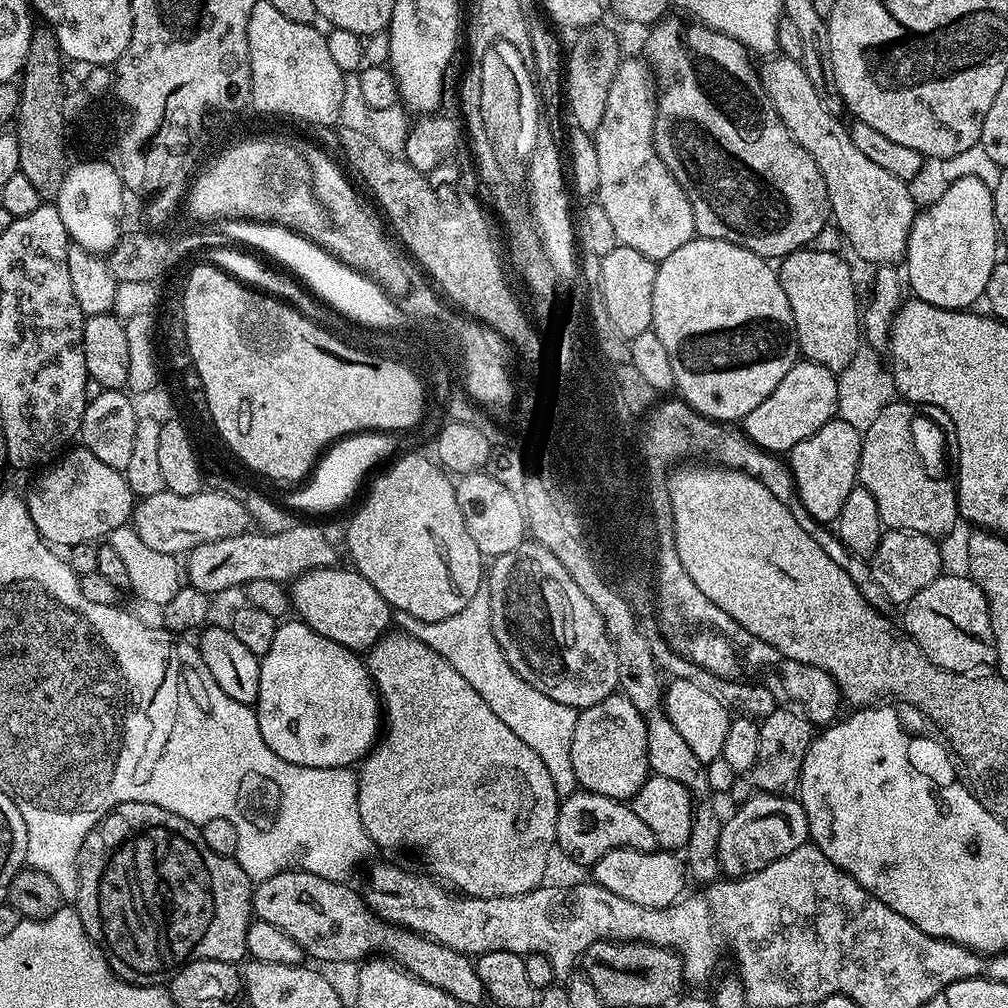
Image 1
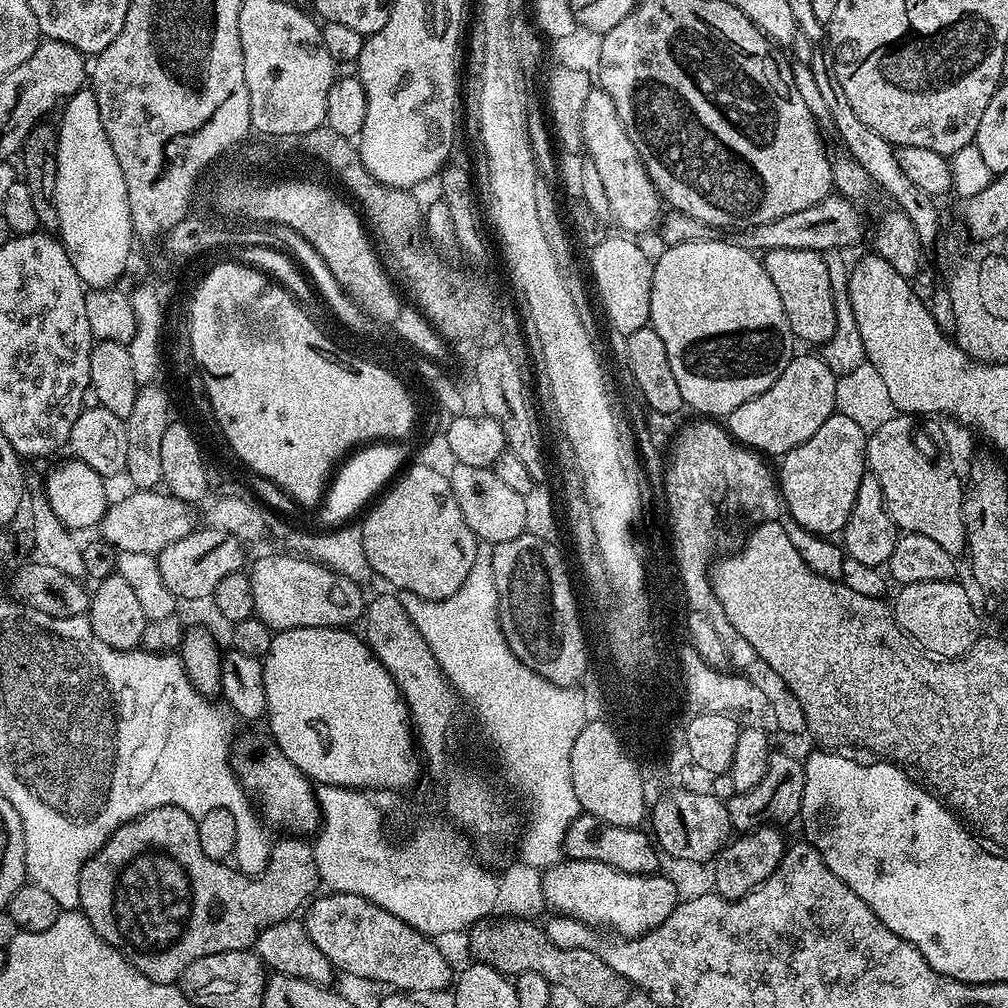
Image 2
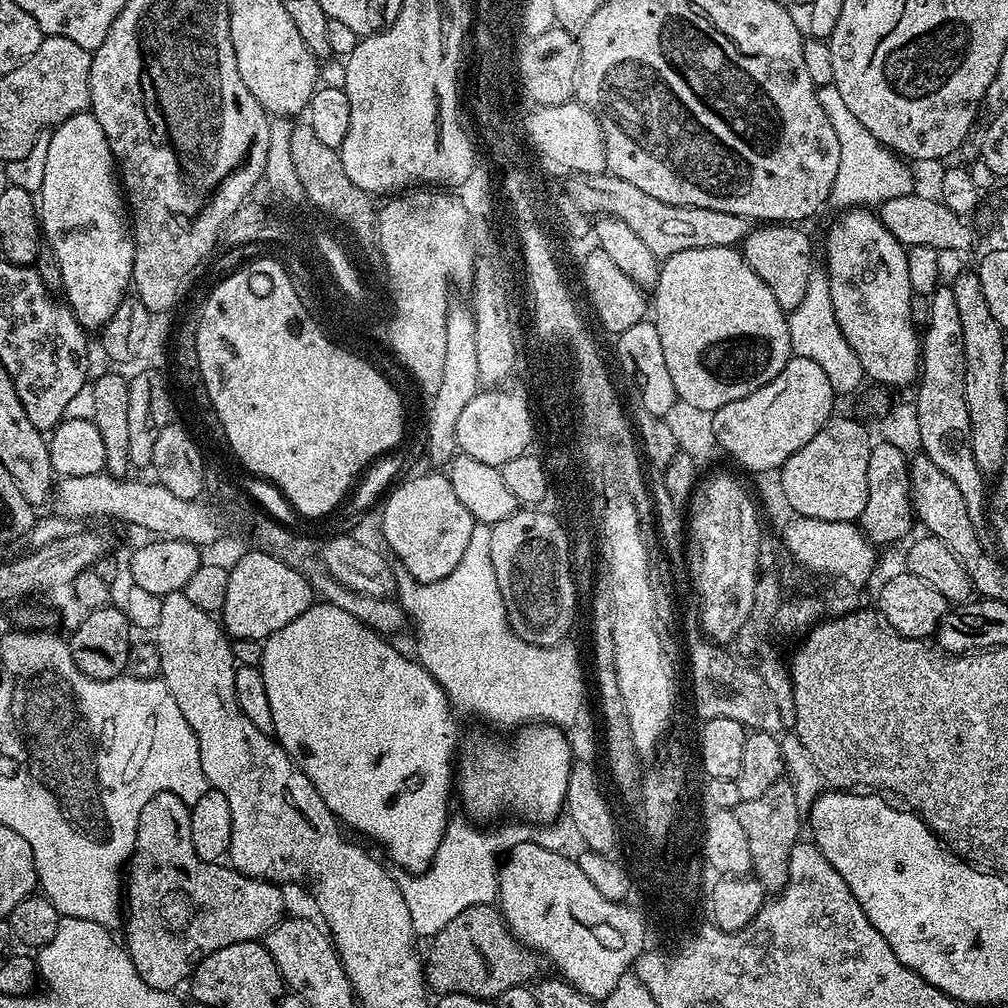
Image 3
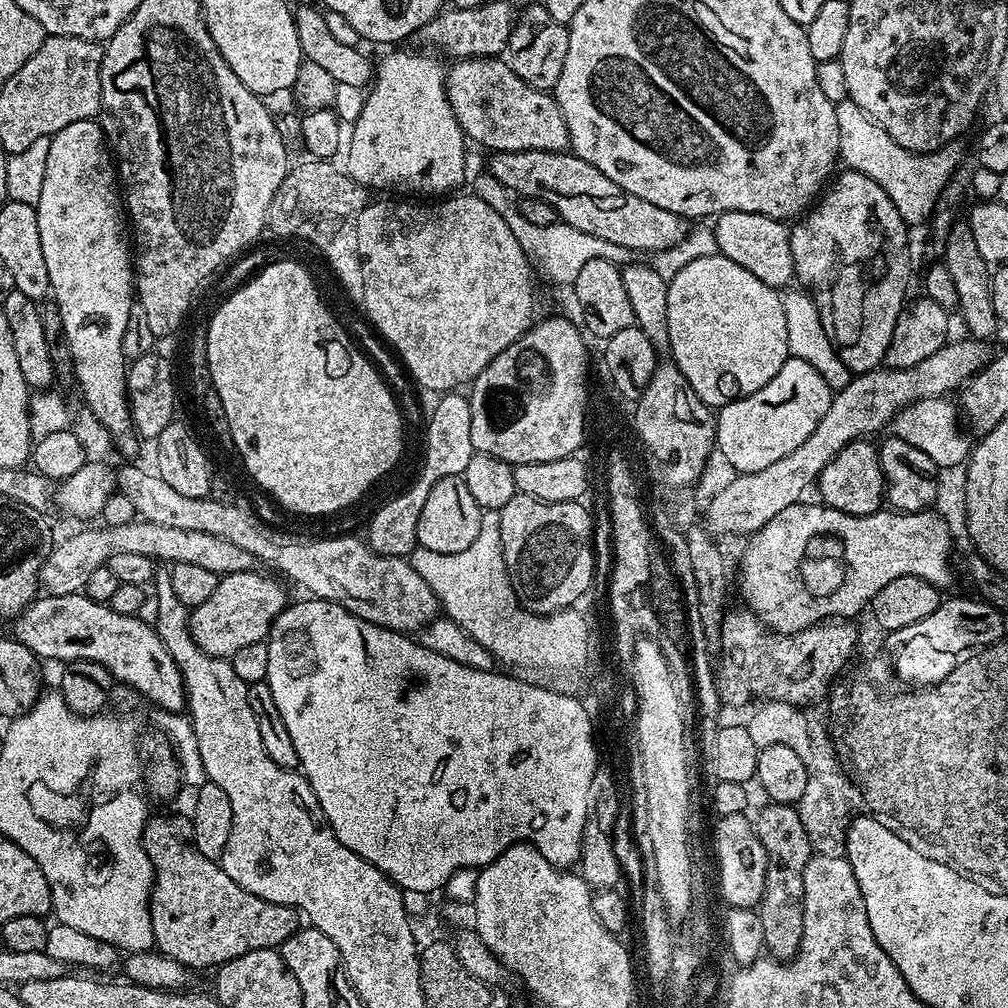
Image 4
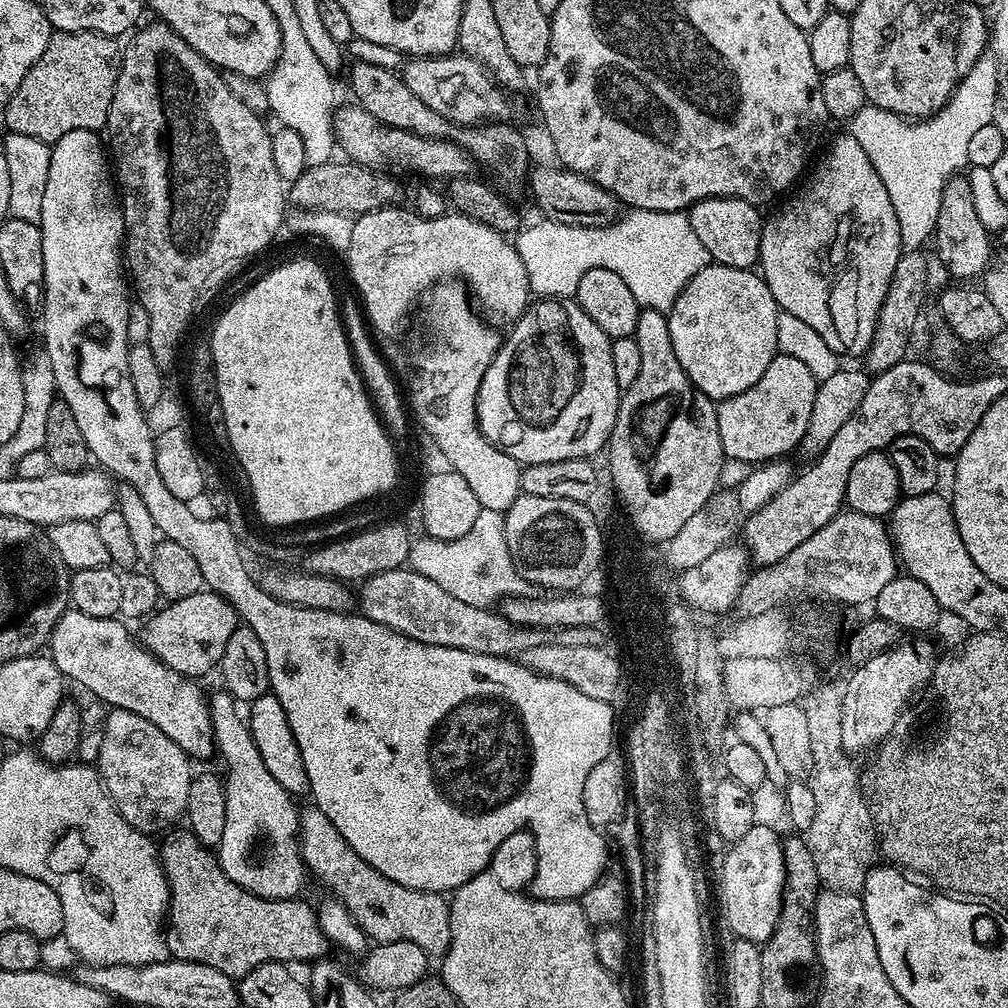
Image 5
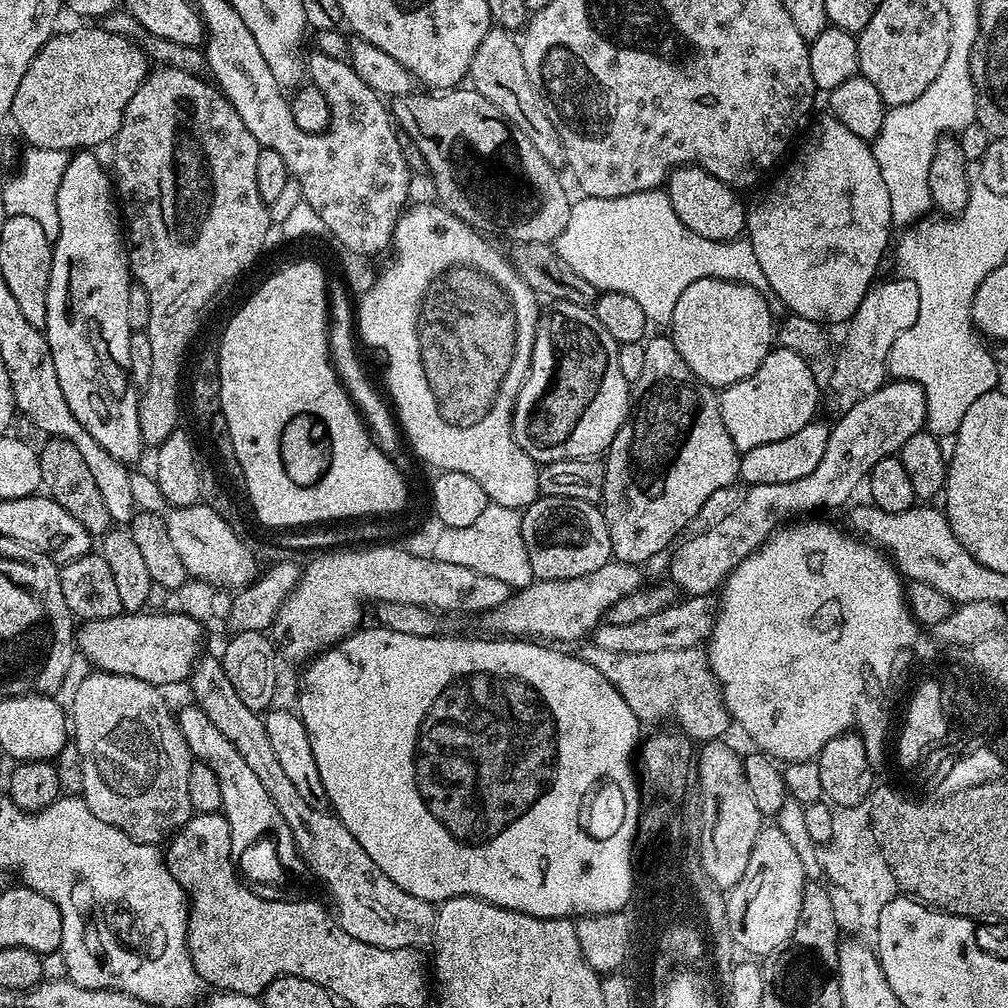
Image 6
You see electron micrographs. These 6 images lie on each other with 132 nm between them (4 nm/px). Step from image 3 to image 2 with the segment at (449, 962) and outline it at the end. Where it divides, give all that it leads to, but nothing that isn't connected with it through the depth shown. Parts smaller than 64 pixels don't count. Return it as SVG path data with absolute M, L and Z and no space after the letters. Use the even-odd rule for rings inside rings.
M485 918L479 924L472 925L467 933L468 944L477 961L489 964L494 970L514 978L519 972L534 970L534 974L542 974L548 983L557 989L565 988L576 1000L584 1004L620 1004L630 993L630 985L618 970L610 970L606 962L602 962L599 952L591 948L559 948L550 942L543 927L538 923L531 924L528 918L506 918L497 924Z

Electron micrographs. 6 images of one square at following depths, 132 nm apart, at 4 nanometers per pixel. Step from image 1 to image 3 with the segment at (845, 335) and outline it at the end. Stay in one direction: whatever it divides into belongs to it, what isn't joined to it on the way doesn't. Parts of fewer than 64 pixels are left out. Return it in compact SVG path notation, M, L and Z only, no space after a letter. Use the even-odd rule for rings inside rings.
M768 222L749 231L742 245L744 260L770 286L778 306L785 314L793 312L806 295L810 274L814 267L812 261L812 240L800 226L785 226L780 222Z

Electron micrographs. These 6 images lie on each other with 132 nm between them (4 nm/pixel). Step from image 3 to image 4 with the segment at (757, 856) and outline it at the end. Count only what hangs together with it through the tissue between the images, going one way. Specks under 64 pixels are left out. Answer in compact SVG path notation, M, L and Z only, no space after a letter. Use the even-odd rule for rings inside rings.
M769 803L754 816L754 827L762 850L766 850L766 886L762 886L762 898L758 911L762 918L762 938L767 955L771 959L787 962L796 957L802 942L802 918L804 917L804 871L812 860L814 849L807 836L797 809L790 804Z

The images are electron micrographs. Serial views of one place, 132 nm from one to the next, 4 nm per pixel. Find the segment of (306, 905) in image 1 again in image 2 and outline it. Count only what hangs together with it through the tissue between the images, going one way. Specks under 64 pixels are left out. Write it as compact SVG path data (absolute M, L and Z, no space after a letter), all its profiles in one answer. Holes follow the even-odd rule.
M329 891L324 895L328 896L317 895L307 905L302 923L314 946L318 946L318 950L330 958L337 973L376 980L404 994L440 992L453 983L454 968L452 972L447 958L436 945L439 943L414 930L414 926L406 926L402 918L394 918L390 910L382 910L382 906L358 894Z

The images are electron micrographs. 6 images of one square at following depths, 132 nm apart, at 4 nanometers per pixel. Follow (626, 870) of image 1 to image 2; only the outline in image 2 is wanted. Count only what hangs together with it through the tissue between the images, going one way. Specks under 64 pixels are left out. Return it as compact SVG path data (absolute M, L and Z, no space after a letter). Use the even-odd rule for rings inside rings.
M567 858L543 869L540 895L543 903L548 903L557 913L573 916L576 920L581 920L583 924L589 926L599 926L601 929L603 929L602 927L613 928L614 931L621 932L616 934L624 938L642 936L651 928L658 927L676 909L678 903L674 882L663 874L639 876L623 872L614 866L606 866L602 862L569 860Z

